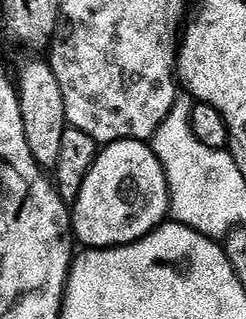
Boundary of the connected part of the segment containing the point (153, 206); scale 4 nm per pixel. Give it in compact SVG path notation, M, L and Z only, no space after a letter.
M114 141L105 144L96 154L96 162L82 183L82 191L71 206L72 232L81 246L90 249L114 249L117 245L132 245L152 232L169 216L168 184L151 144L143 141Z

